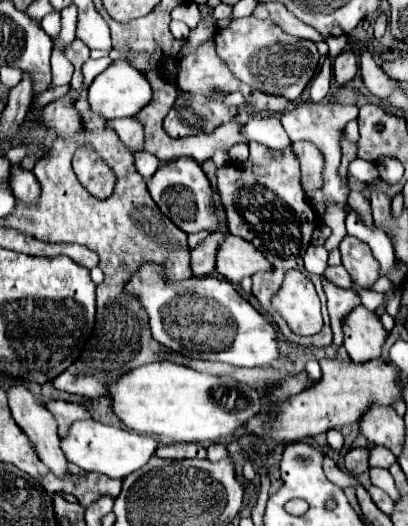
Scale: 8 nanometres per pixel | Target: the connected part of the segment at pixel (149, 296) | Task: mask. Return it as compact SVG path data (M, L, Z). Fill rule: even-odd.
M147 264L131 278L127 292L135 294L147 310L153 338L173 352L245 368L271 366L279 358L273 324L227 280L205 276L173 282L161 278L161 270L155 264Z

